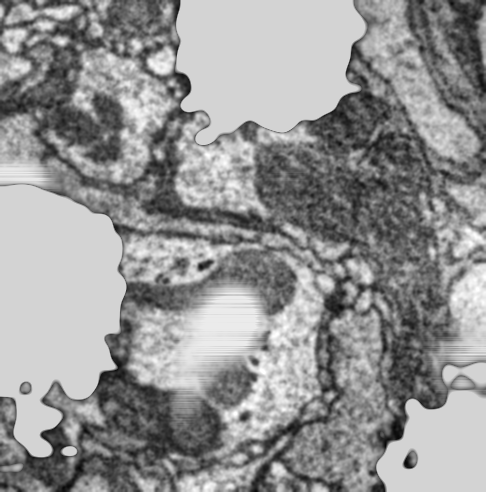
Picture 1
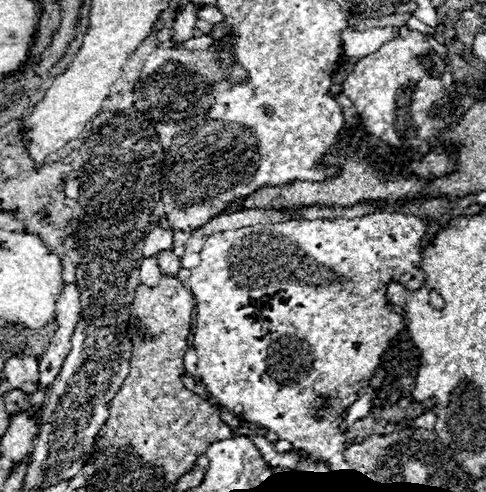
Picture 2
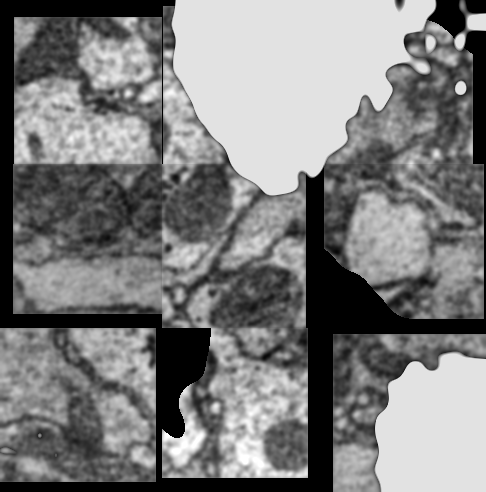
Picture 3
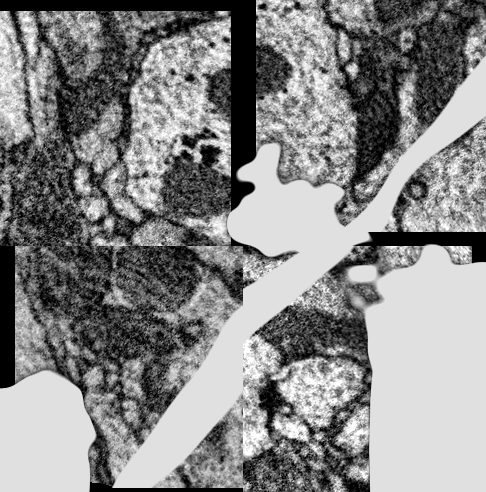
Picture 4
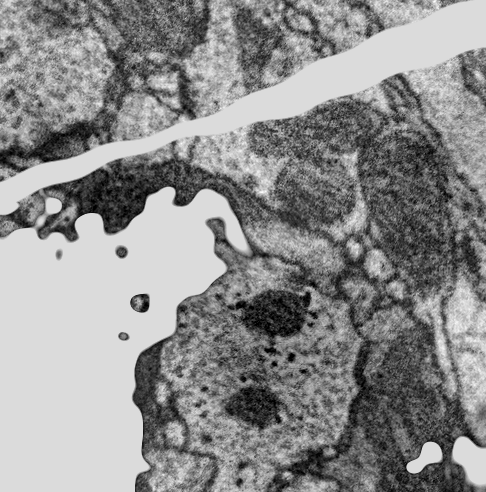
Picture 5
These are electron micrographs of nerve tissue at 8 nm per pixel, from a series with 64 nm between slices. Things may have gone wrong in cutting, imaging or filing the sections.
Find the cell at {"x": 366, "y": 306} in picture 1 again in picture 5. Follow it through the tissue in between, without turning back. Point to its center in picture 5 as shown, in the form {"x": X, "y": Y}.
{"x": 396, "y": 288}

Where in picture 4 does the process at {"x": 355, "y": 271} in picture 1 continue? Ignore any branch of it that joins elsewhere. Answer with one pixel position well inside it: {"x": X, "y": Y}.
{"x": 96, "y": 207}

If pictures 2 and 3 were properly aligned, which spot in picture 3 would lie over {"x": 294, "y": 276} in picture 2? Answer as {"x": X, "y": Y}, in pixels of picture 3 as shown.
{"x": 202, "y": 173}

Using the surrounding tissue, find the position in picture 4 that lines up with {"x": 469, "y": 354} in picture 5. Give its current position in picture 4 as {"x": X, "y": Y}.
{"x": 14, "y": 103}

